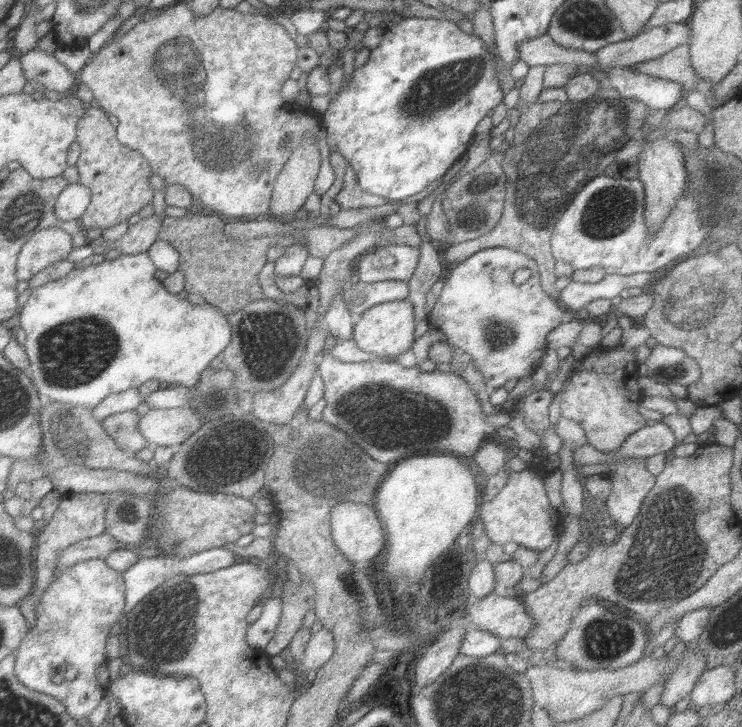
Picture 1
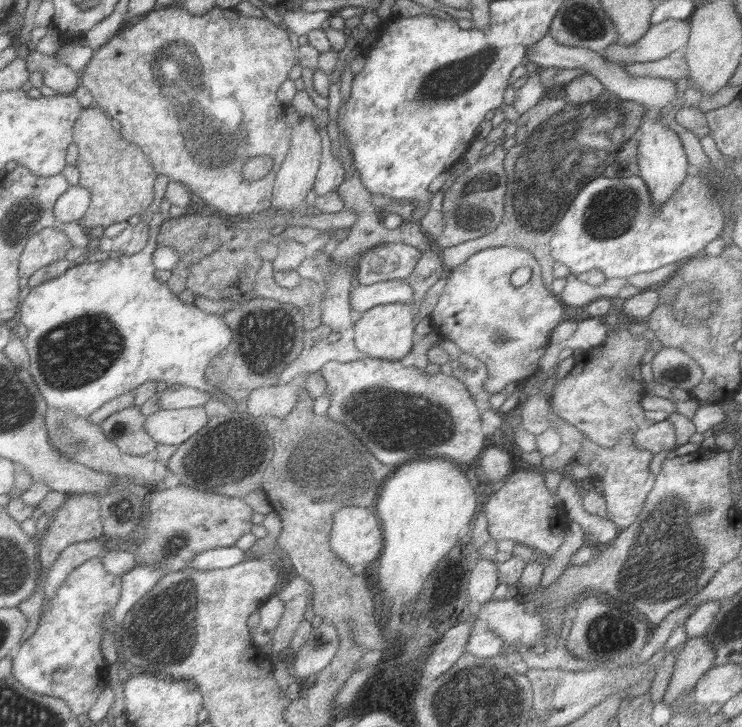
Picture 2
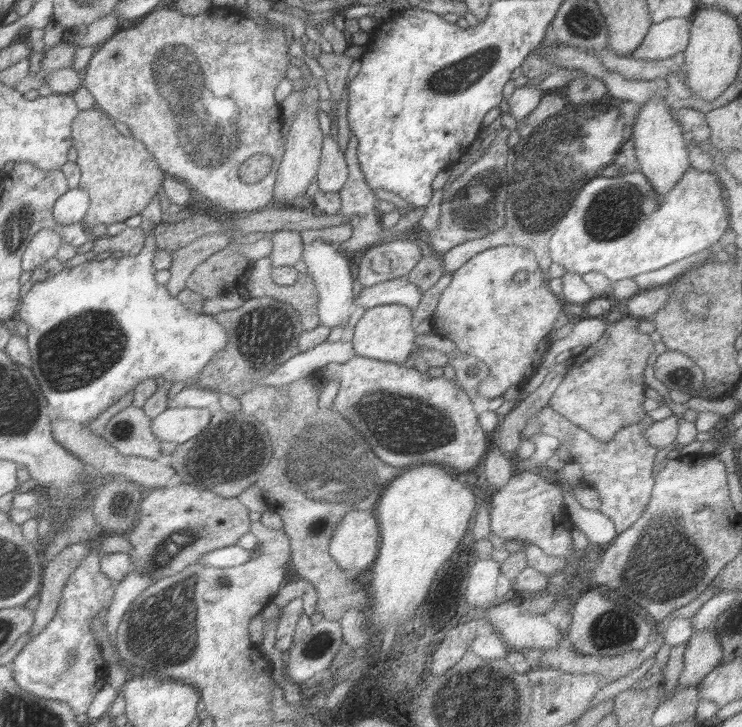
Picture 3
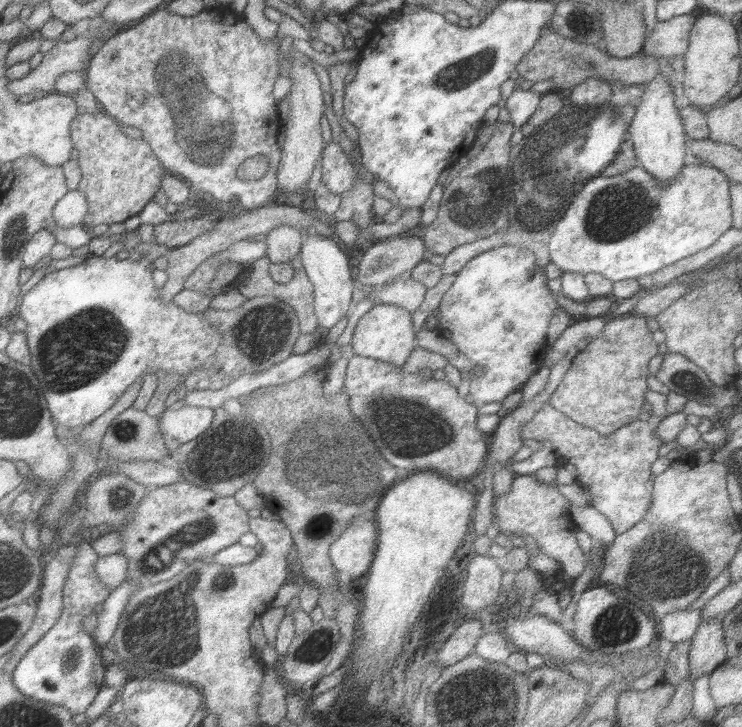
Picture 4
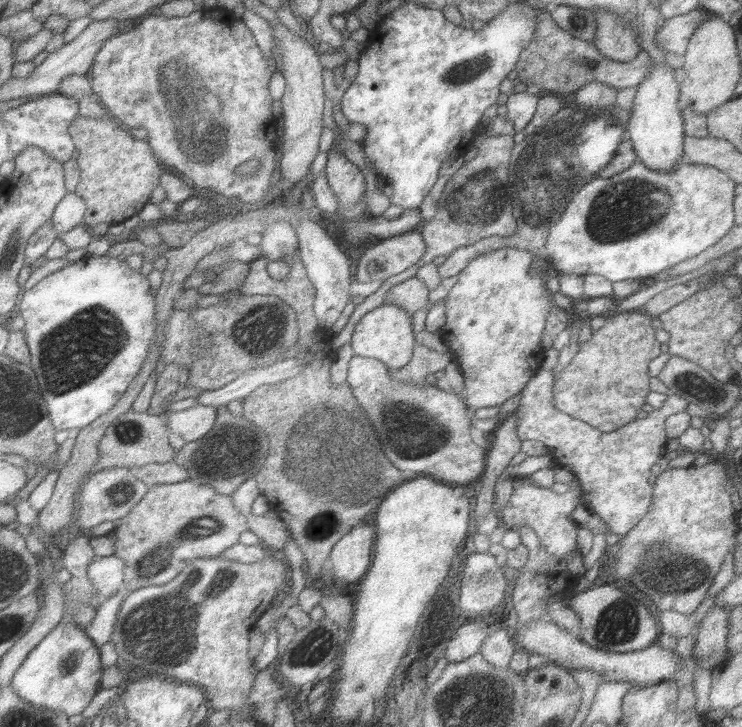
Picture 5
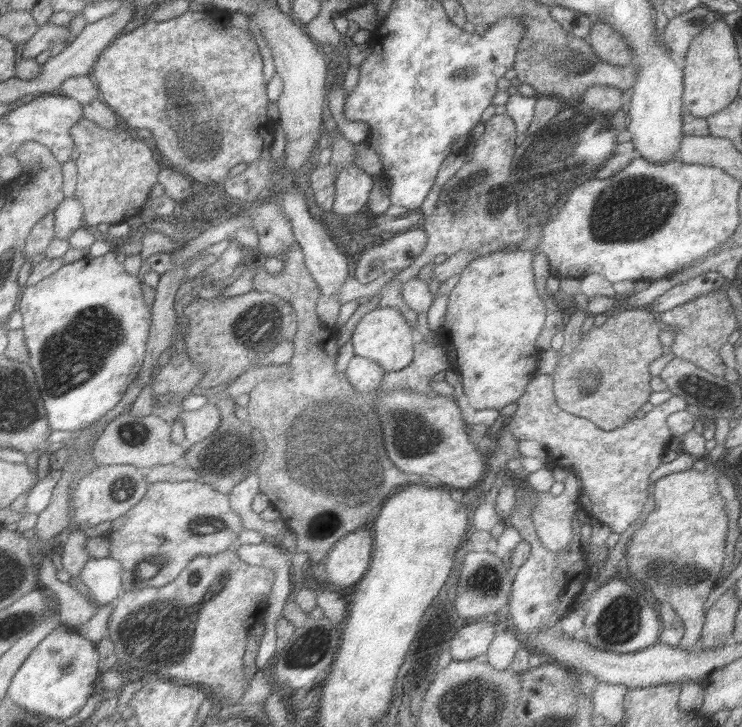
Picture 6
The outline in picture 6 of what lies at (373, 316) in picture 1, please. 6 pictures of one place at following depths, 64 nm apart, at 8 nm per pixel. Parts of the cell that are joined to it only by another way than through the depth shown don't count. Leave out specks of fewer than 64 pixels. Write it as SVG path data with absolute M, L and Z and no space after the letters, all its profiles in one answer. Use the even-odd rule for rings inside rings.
M379 308L379 310L369 312L355 328L351 342L353 342L353 350L357 356L377 360L377 364L381 364L387 370L387 374L409 368L417 356L415 332L405 320L405 316L395 308Z

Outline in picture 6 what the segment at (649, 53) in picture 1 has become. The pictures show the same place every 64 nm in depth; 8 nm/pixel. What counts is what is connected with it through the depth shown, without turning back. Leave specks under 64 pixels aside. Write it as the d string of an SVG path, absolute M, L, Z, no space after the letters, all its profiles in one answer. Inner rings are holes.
M697 6L685 14L679 14L675 18L671 18L663 30L663 44L669 52L673 52L673 56L677 60L683 62L683 58L687 56L689 44L695 36L699 36L705 28L709 28L711 24L715 24L719 18L725 18L725 14Z

